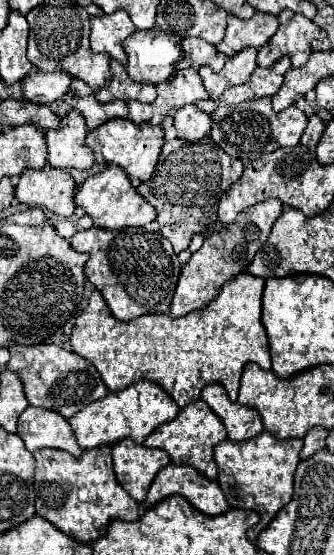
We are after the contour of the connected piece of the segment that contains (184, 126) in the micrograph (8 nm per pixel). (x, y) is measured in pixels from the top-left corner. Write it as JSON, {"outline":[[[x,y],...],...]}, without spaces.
{"outline":[[[185,105],[177,109],[173,119],[175,119],[177,137],[187,139],[187,141],[197,141],[205,137],[209,133],[209,127],[213,125],[211,115],[201,111],[197,105]]]}

